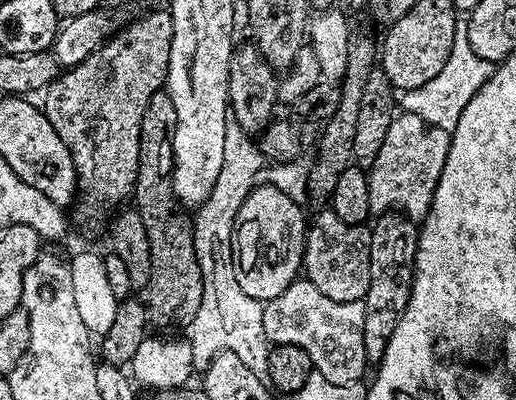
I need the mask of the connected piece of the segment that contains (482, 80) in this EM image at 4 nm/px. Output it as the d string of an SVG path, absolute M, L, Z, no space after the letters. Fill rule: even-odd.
M455 42L454 52L448 57L444 69L440 69L440 73L436 73L436 77L432 77L428 85L420 85L420 89L405 92L400 99L401 106L403 103L406 106L403 108L409 114L418 115L425 123L431 123L440 129L453 132L468 101L472 101L475 93L490 80L491 70L491 63L476 57L476 53L472 53L472 49L466 42Z

